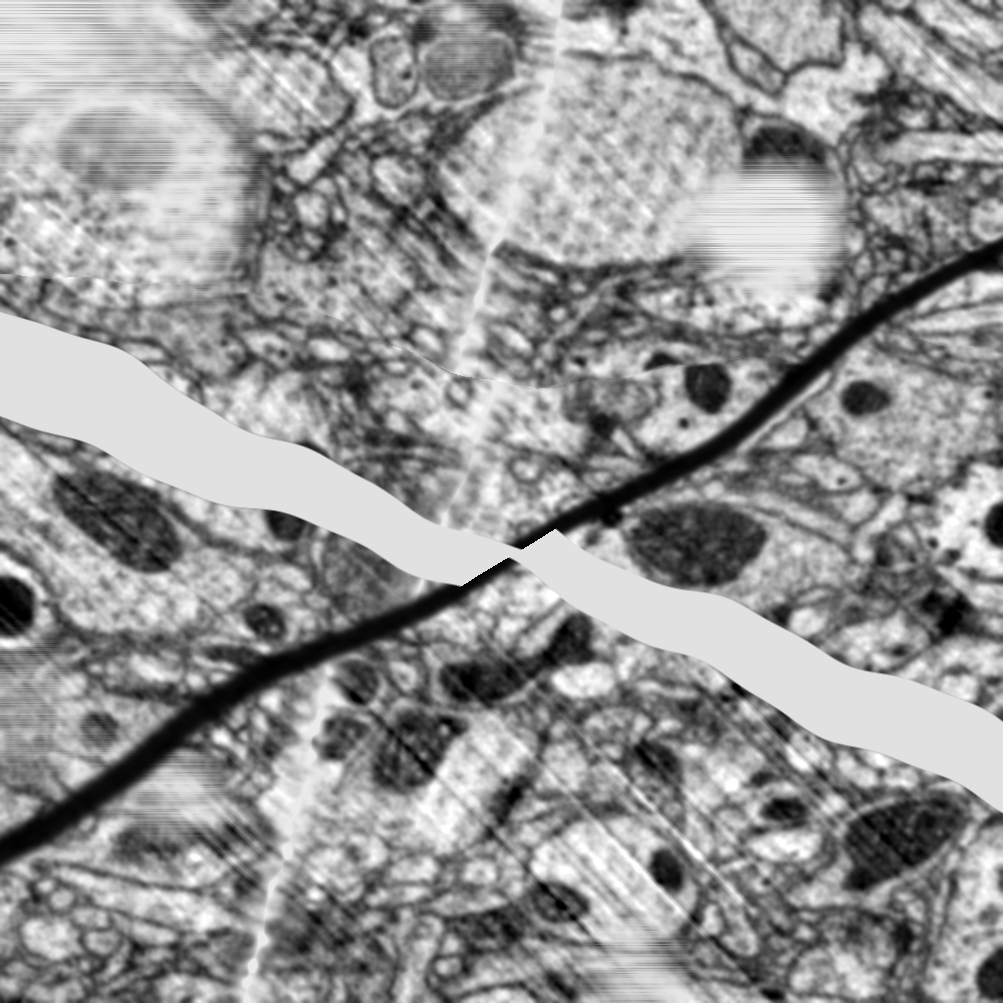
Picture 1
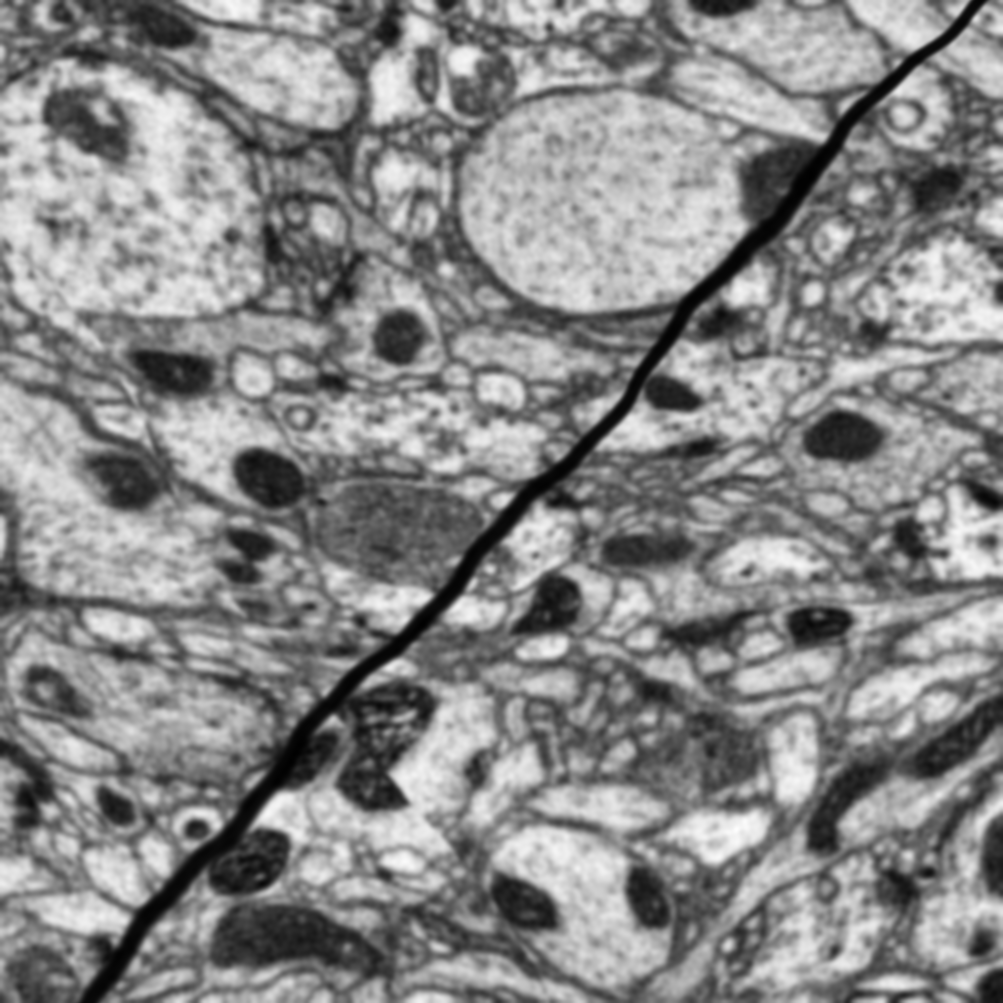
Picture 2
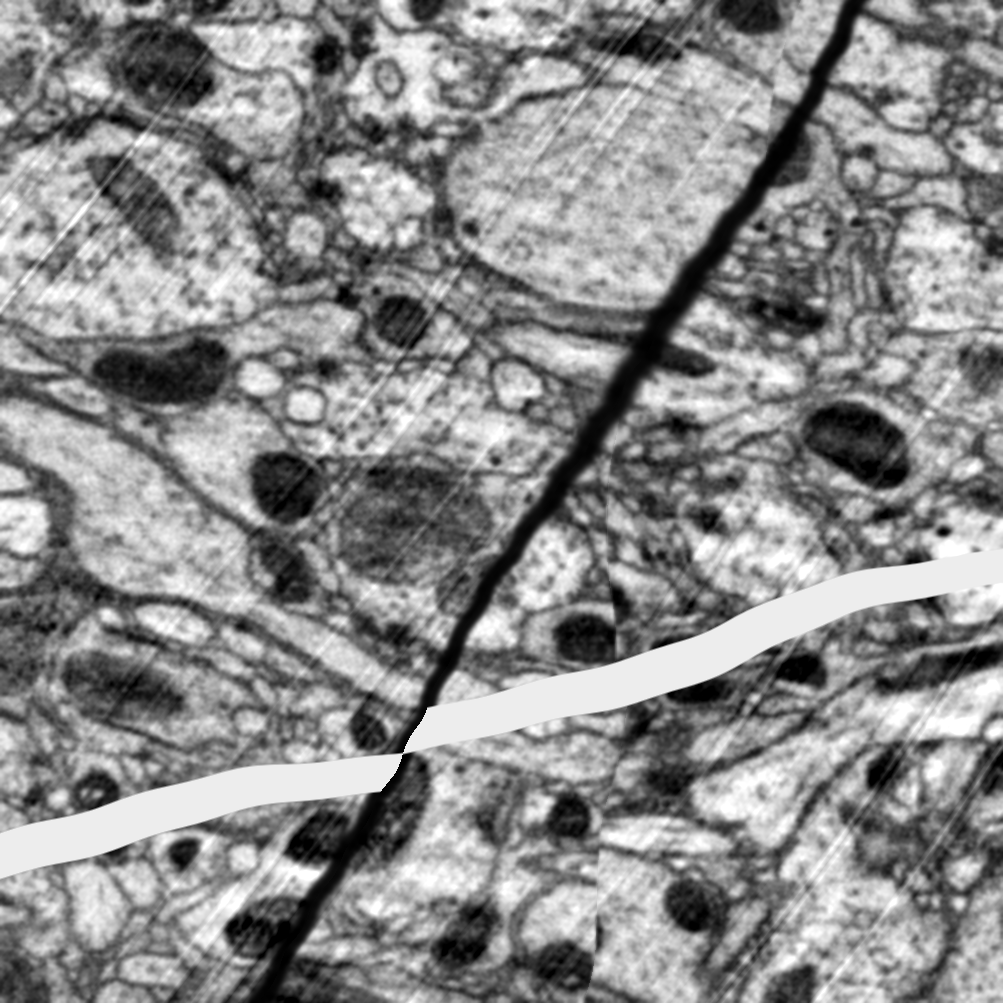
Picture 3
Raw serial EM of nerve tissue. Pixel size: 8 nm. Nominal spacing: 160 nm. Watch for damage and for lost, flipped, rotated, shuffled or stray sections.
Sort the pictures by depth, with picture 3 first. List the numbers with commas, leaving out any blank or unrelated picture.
3, 2, 1

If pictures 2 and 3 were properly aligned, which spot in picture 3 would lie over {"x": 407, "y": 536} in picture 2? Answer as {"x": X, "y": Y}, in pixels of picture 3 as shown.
{"x": 399, "y": 530}

